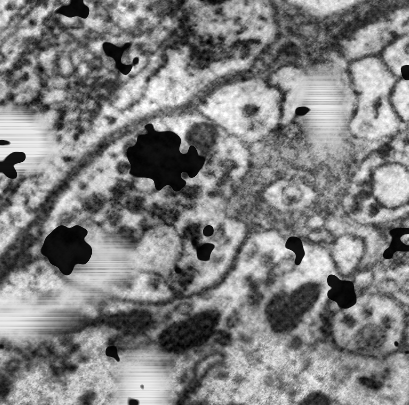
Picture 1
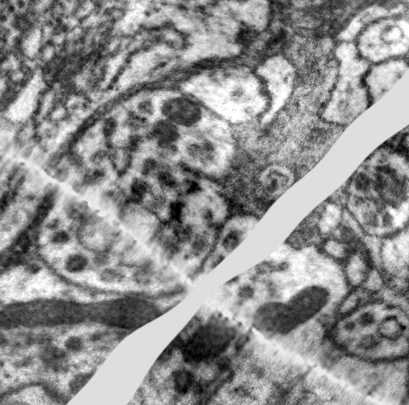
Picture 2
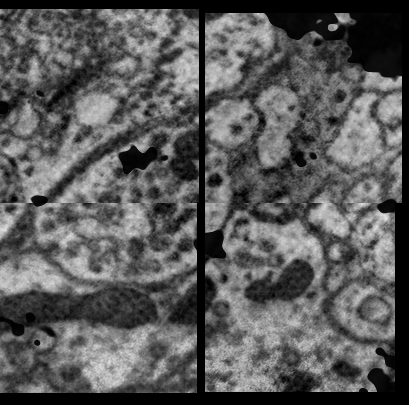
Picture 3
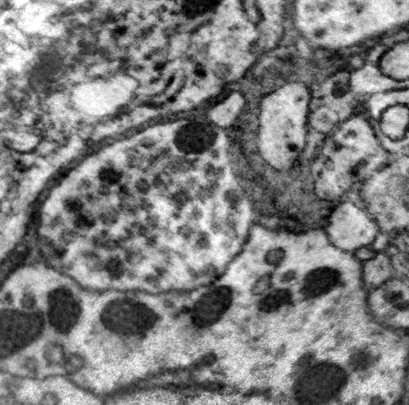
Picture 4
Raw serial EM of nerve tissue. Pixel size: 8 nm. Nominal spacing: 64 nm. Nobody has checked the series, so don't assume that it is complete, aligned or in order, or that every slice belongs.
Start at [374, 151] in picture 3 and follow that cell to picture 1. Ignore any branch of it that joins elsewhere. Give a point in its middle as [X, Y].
[375, 118]

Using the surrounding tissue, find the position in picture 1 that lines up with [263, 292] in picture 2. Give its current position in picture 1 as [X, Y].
[268, 283]

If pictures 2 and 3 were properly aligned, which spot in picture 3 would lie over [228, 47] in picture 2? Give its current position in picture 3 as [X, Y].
[233, 75]

